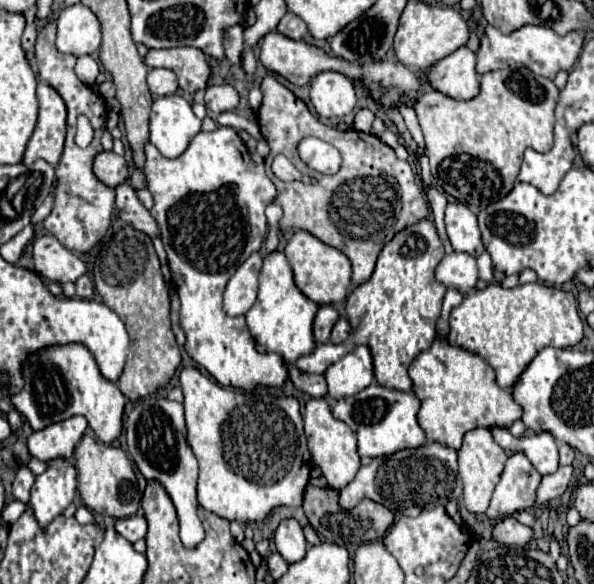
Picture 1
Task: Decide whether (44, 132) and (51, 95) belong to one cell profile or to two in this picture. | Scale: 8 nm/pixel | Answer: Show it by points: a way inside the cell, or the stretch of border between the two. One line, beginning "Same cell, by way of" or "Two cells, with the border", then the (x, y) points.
Same cell, by way of (49, 118)

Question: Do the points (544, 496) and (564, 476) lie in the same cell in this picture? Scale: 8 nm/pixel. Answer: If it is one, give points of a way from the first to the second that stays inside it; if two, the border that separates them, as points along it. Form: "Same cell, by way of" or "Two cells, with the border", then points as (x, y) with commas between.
Same cell, by way of (551, 483)

